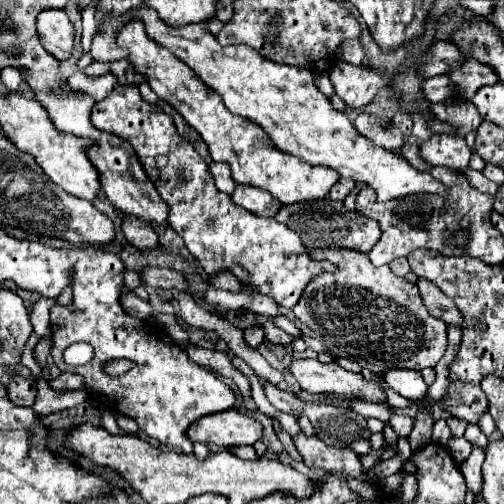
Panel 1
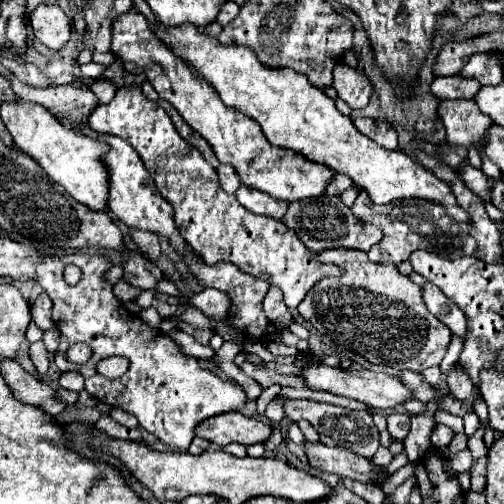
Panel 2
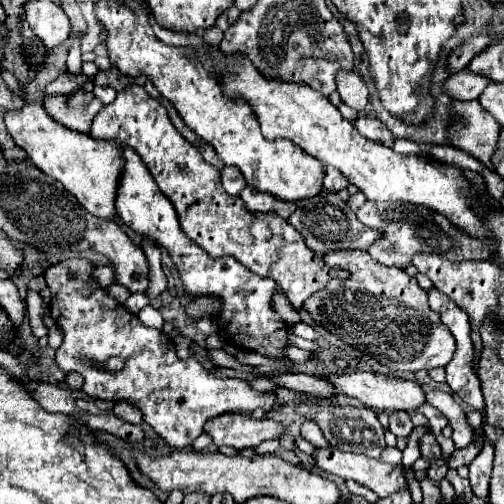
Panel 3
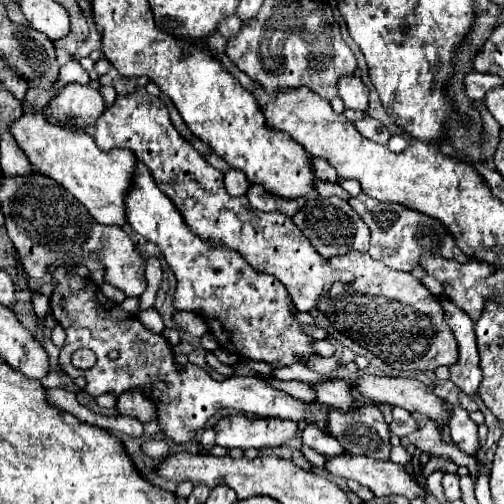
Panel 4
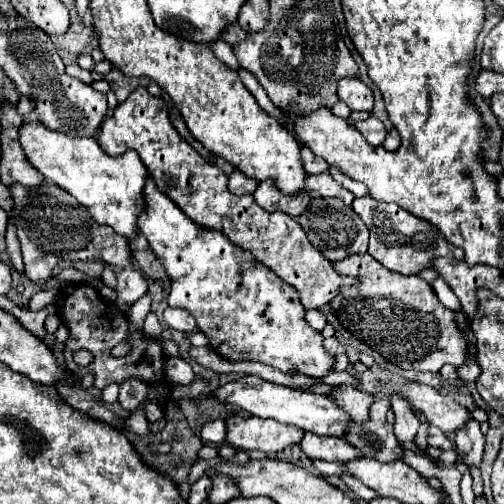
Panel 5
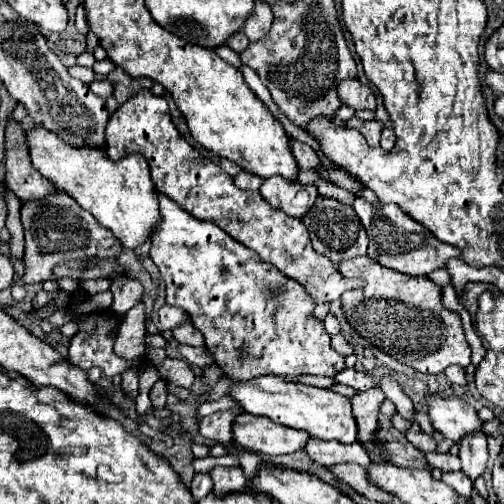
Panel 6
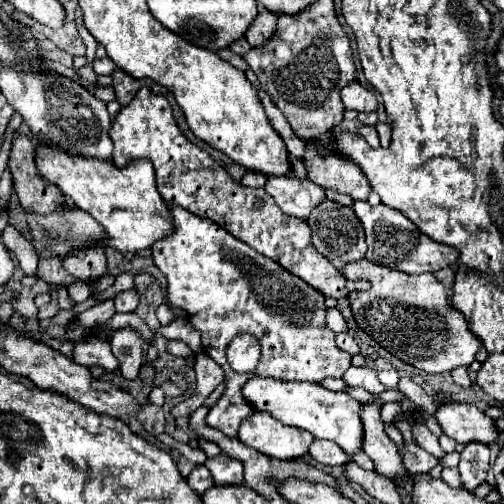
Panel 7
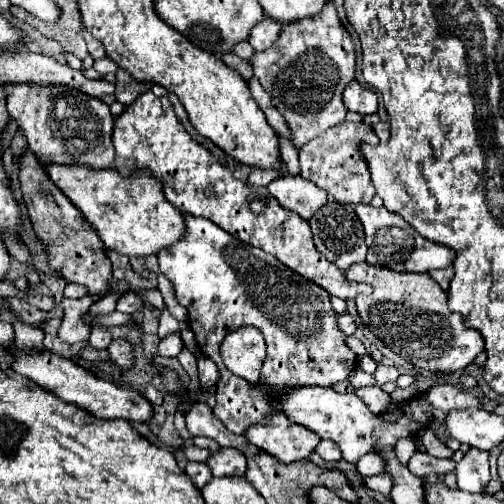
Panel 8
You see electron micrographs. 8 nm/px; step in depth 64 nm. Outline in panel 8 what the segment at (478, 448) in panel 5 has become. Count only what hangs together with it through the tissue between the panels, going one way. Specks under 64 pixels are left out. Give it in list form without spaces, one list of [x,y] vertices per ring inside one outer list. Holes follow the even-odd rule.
[[[470,448],[466,452],[466,456],[458,462],[456,476],[458,476],[460,490],[484,494],[484,490],[490,482],[490,470],[486,466],[486,452]]]

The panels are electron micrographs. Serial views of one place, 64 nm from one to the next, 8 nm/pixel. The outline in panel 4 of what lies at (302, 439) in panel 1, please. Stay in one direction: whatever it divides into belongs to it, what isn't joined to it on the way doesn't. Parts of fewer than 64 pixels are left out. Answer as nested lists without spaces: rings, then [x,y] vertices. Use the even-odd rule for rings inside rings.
[[[342,454],[336,458],[326,458],[326,470],[334,476],[356,480],[362,486],[368,486],[378,498],[390,494],[400,494],[408,500],[426,498],[426,490],[402,464],[384,462],[368,456]]]

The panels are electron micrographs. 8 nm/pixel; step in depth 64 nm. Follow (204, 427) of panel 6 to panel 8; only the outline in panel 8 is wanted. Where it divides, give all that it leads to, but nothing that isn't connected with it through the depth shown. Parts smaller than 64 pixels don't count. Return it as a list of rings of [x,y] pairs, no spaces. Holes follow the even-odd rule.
[[[184,214],[184,220],[184,238],[164,248],[158,254],[158,262],[162,274],[172,282],[178,302],[188,310],[188,324],[200,352],[218,366],[220,378],[214,386],[214,416],[218,416],[230,432],[242,434],[250,424],[258,424],[280,412],[272,388],[332,388],[350,376],[356,354],[346,344],[346,334],[338,326],[338,314],[324,288],[286,268],[264,250],[236,240],[206,218]],[[246,324],[256,326],[268,344],[260,386],[252,386],[248,380],[228,372],[220,358],[220,342],[224,336]]]

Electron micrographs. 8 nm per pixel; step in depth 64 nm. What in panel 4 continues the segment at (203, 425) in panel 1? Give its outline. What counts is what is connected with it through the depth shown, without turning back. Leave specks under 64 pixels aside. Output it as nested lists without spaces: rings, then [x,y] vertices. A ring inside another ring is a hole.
[[[234,414],[220,418],[216,424],[216,434],[216,444],[224,448],[272,450],[290,442],[298,434],[298,426],[290,420]]]

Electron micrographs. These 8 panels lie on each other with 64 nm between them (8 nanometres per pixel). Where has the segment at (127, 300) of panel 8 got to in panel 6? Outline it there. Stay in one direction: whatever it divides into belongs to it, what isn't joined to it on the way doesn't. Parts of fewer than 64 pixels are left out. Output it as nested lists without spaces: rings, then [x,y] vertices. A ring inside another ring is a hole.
[[[118,276],[118,278],[114,278],[110,292],[114,296],[112,310],[116,314],[124,314],[124,312],[128,312],[130,308],[134,308],[140,302],[140,298],[142,298],[142,284],[132,280],[132,278],[128,278],[128,276],[122,276],[122,278]]]

